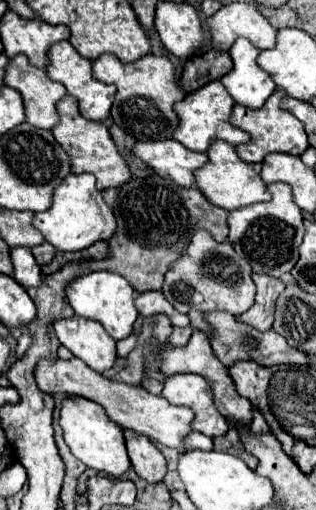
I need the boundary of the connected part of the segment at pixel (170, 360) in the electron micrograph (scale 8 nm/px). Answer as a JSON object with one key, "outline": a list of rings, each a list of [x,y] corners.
{"outline":[[[195,330],[193,336],[189,338],[189,342],[187,342],[185,346],[181,346],[181,348],[171,348],[171,346],[167,346],[167,350],[163,352],[161,370],[163,370],[167,376],[171,376],[171,374],[187,374],[187,372],[193,372],[193,374],[203,376],[203,378],[211,384],[211,388],[213,388],[217,410],[219,410],[225,418],[229,418],[229,420],[233,420],[233,422],[239,422],[239,424],[245,424],[245,426],[251,424],[251,420],[253,420],[253,416],[251,416],[251,402],[249,402],[247,398],[239,396],[239,392],[235,390],[235,382],[233,382],[233,378],[229,376],[229,370],[227,370],[227,368],[221,364],[221,360],[217,360],[217,356],[213,354],[213,350],[211,350],[211,346],[209,346],[209,338],[207,338],[205,332]]]}

